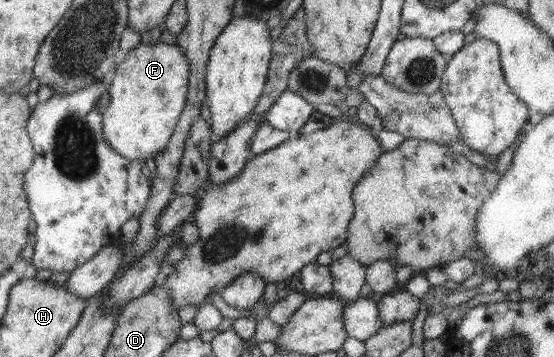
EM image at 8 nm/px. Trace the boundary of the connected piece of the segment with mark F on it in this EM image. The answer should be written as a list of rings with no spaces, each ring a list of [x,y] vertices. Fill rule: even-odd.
[[[158,41],[156,44],[137,44],[118,65],[109,84],[110,103],[103,116],[103,133],[106,142],[128,160],[143,161],[154,159],[158,152],[166,148],[174,127],[179,121],[187,101],[189,83],[189,62],[179,45]]]

